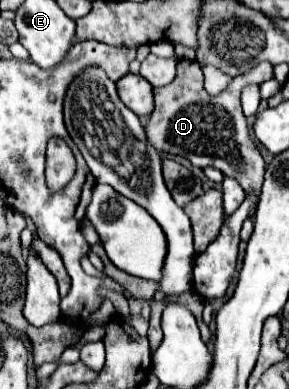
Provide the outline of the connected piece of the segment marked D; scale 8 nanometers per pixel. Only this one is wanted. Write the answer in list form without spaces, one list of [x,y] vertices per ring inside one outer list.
[[[179,59],[177,77],[169,85],[155,89],[155,109],[145,127],[149,143],[155,145],[157,151],[189,159],[195,167],[221,169],[223,175],[239,181],[245,195],[259,197],[265,175],[265,161],[249,137],[249,127],[241,111],[239,95],[245,85],[261,85],[267,79],[273,79],[273,65],[261,61],[255,65],[255,69],[233,77],[219,95],[209,95],[203,87],[203,71],[199,63]]]

